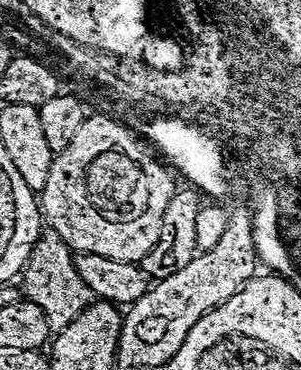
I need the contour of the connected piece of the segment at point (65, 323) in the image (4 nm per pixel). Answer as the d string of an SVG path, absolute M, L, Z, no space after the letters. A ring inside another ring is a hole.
M54 231L44 232L35 242L31 257L21 274L22 281L21 287L26 300L37 303L37 307L45 311L45 319L53 331L69 327L69 323L73 323L73 319L77 319L77 315L81 315L93 301L90 287L85 283L85 279L81 279L75 266L73 250Z

